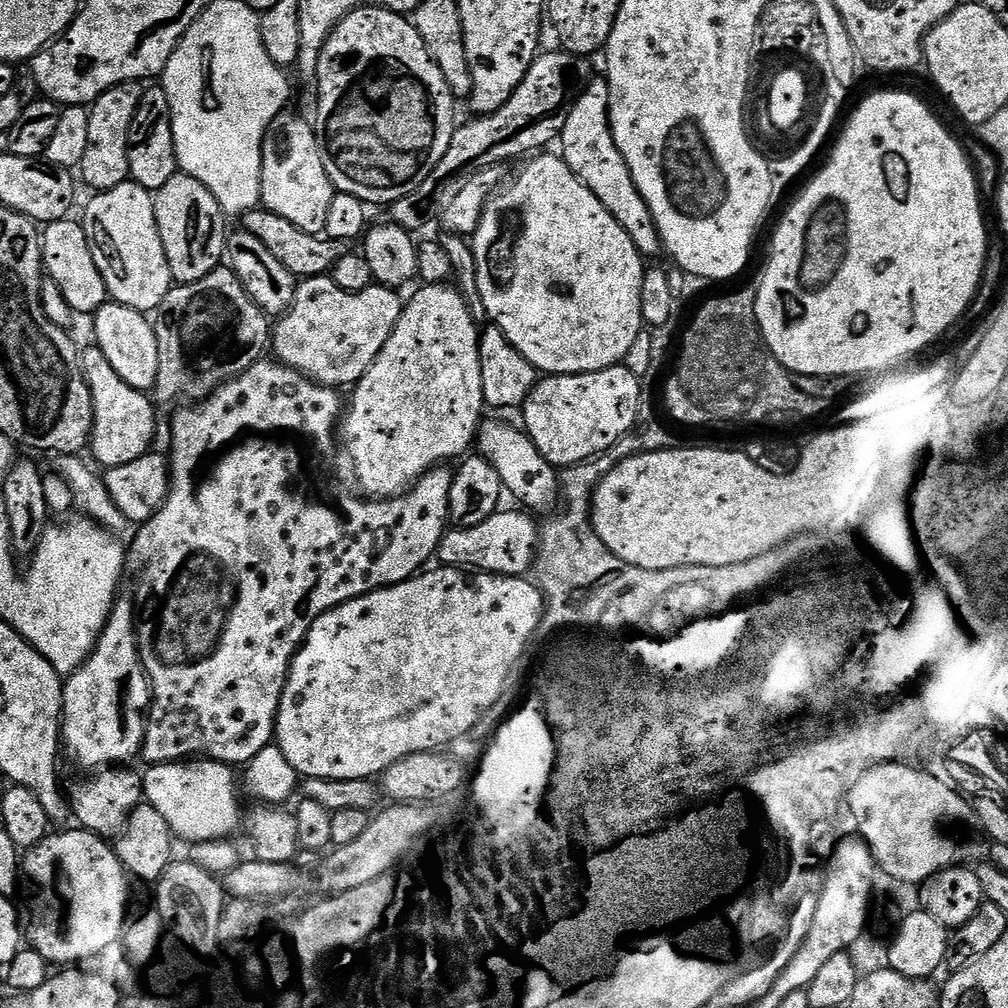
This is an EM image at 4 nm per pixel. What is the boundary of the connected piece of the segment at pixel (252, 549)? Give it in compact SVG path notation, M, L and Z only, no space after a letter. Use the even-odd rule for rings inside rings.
M261 358L254 366L247 368L229 384L223 384L205 400L181 407L177 411L180 413L173 418L168 497L160 511L154 513L145 524L139 525L137 532L140 533L132 540L132 552L130 548L131 563L133 560L140 567L140 585L136 588L134 600L137 605L144 604L142 619L136 630L136 645L140 648L140 661L144 664L144 672L152 686L152 703L146 716L148 728L143 729L142 760L145 760L145 765L175 764L189 758L216 760L229 766L247 765L262 749L273 743L276 735L276 715L288 681L288 671L315 620L338 605L364 596L368 592L375 592L378 588L389 588L391 584L409 580L427 565L424 563L431 556L433 559L437 555L440 540L450 524L448 503L454 475L451 467L431 468L401 496L364 499L359 495L332 496L331 490L328 489L328 480L324 477L323 464L328 456L328 447L332 444L332 436L334 440L338 432L338 421L342 416L340 396L341 393L337 389L316 384L275 359Z

